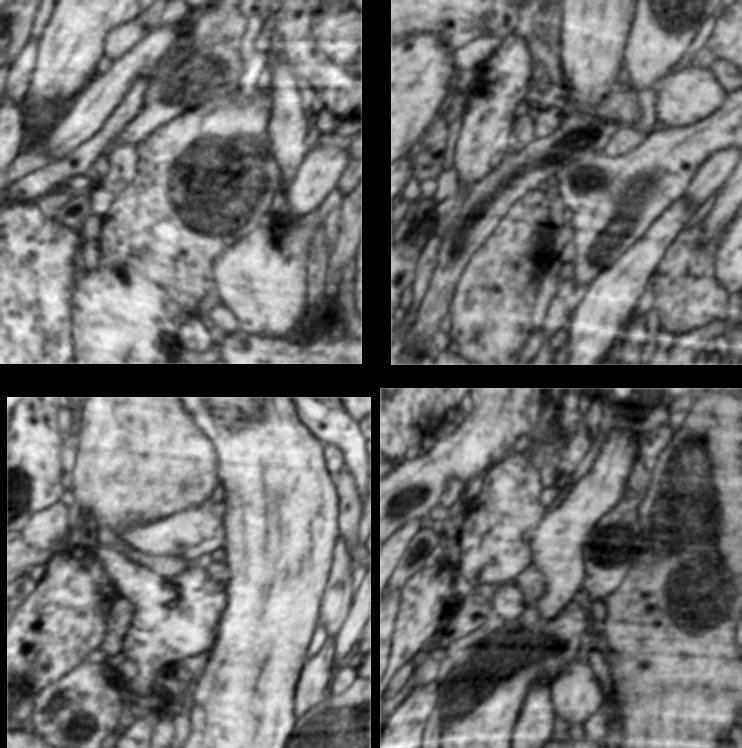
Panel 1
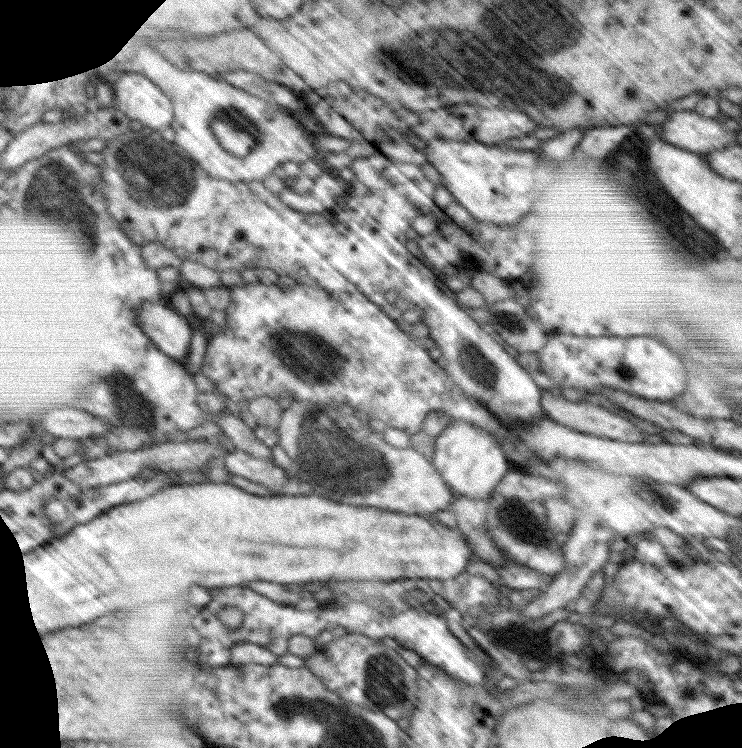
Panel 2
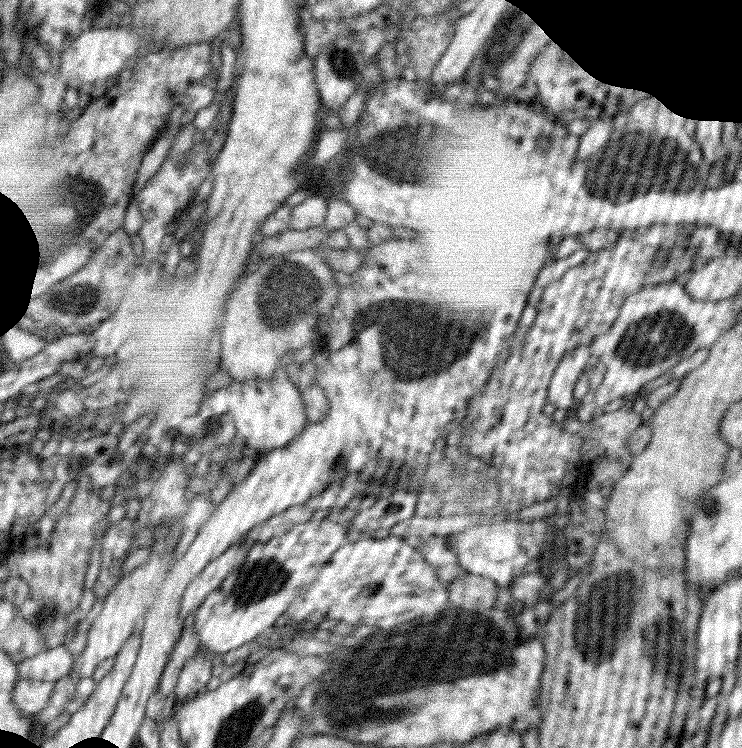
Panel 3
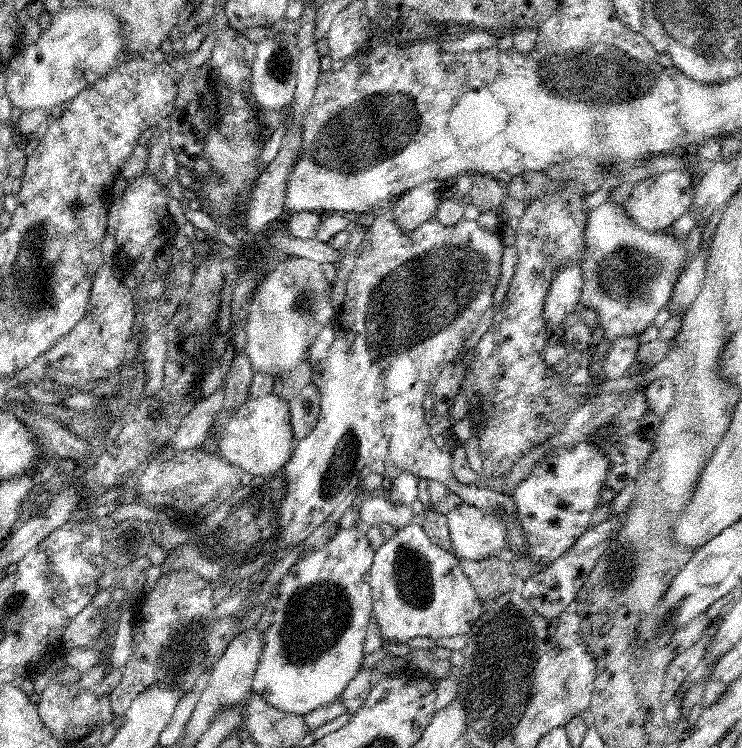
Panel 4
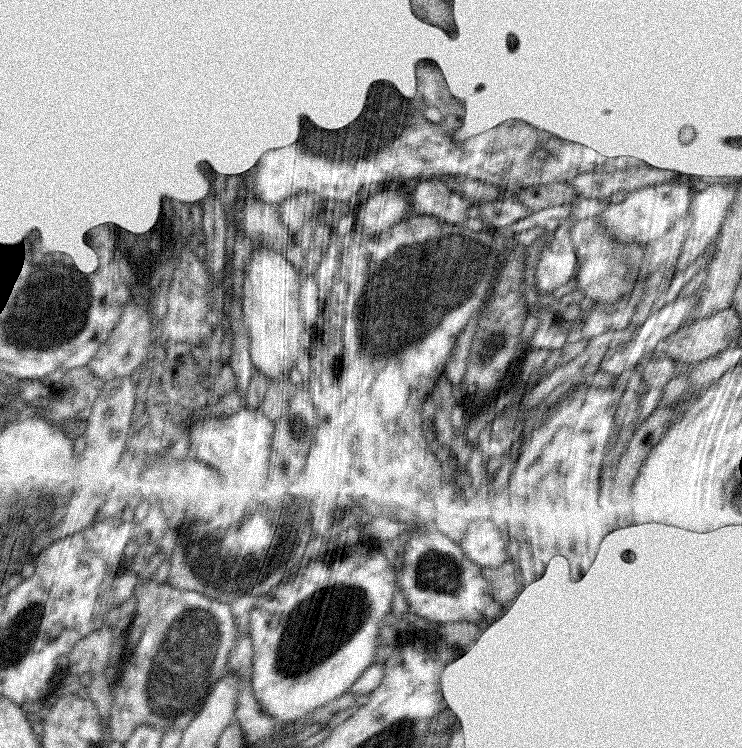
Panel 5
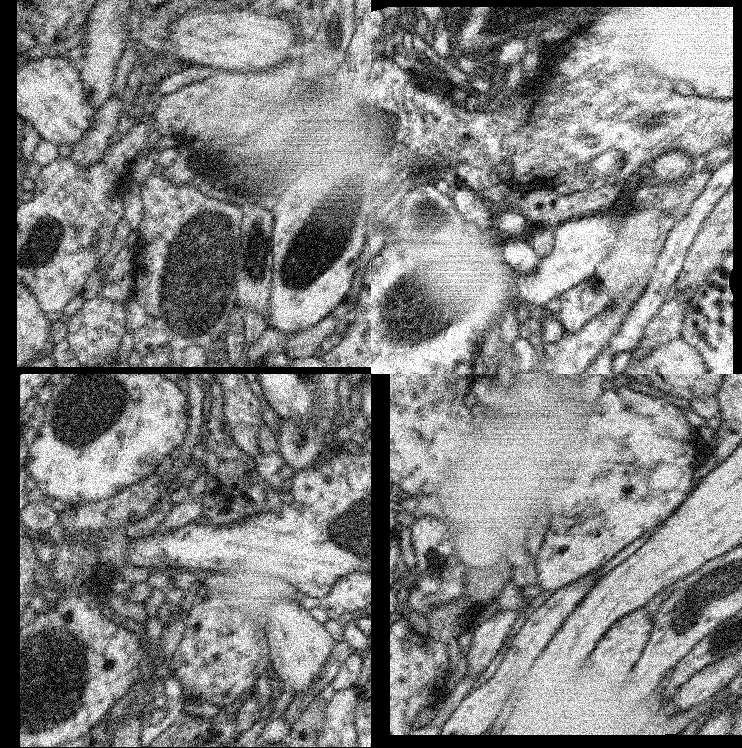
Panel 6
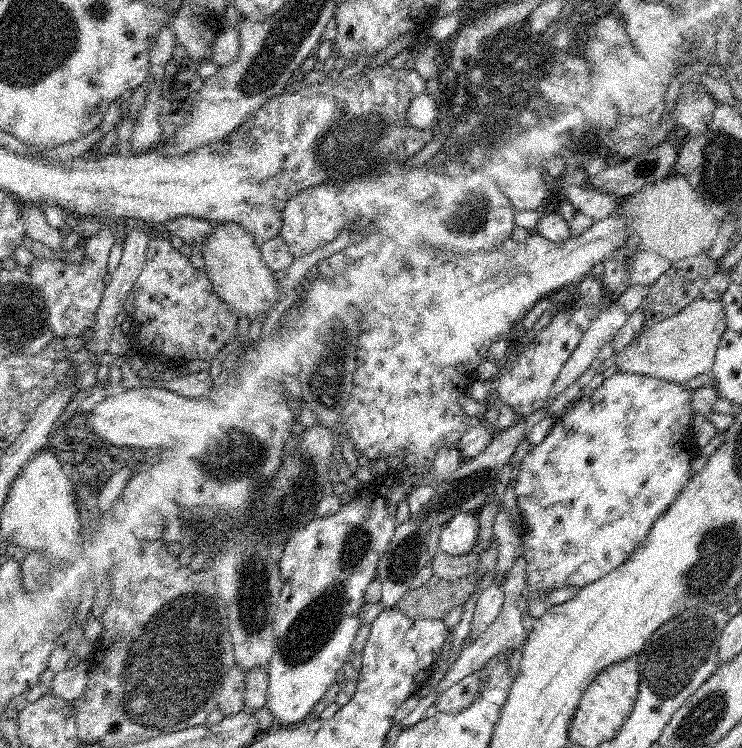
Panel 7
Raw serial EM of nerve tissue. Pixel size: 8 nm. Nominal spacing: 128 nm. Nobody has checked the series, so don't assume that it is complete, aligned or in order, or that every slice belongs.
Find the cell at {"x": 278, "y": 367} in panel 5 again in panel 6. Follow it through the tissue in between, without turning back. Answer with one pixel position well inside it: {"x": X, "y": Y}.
{"x": 299, "y": 642}

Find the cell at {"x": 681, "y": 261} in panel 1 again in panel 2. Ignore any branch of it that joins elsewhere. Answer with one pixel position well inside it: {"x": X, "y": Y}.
{"x": 703, "y": 398}

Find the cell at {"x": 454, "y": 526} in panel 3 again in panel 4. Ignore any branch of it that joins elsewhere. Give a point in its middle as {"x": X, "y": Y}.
{"x": 374, "y": 512}

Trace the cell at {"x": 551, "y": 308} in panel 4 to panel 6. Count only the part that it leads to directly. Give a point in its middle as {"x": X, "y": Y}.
{"x": 520, "y": 256}

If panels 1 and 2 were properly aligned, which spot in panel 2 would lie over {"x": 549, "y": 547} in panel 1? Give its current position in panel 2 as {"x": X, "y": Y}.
{"x": 506, "y": 186}

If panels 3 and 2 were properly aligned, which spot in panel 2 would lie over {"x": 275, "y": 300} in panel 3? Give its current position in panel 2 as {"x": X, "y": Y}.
{"x": 342, "y": 465}

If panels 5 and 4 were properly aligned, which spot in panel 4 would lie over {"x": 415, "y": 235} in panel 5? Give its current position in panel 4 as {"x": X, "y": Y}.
{"x": 437, "y": 242}

